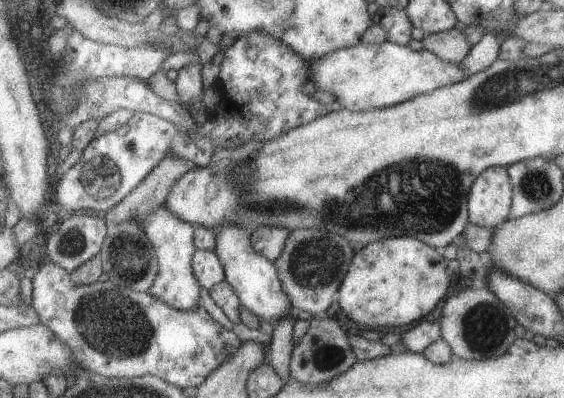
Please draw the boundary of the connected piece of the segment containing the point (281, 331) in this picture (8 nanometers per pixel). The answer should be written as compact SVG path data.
M298 314L284 317L281 323L274 326L273 339L269 344L270 362L288 382L293 380L291 360L295 351L296 322Z

